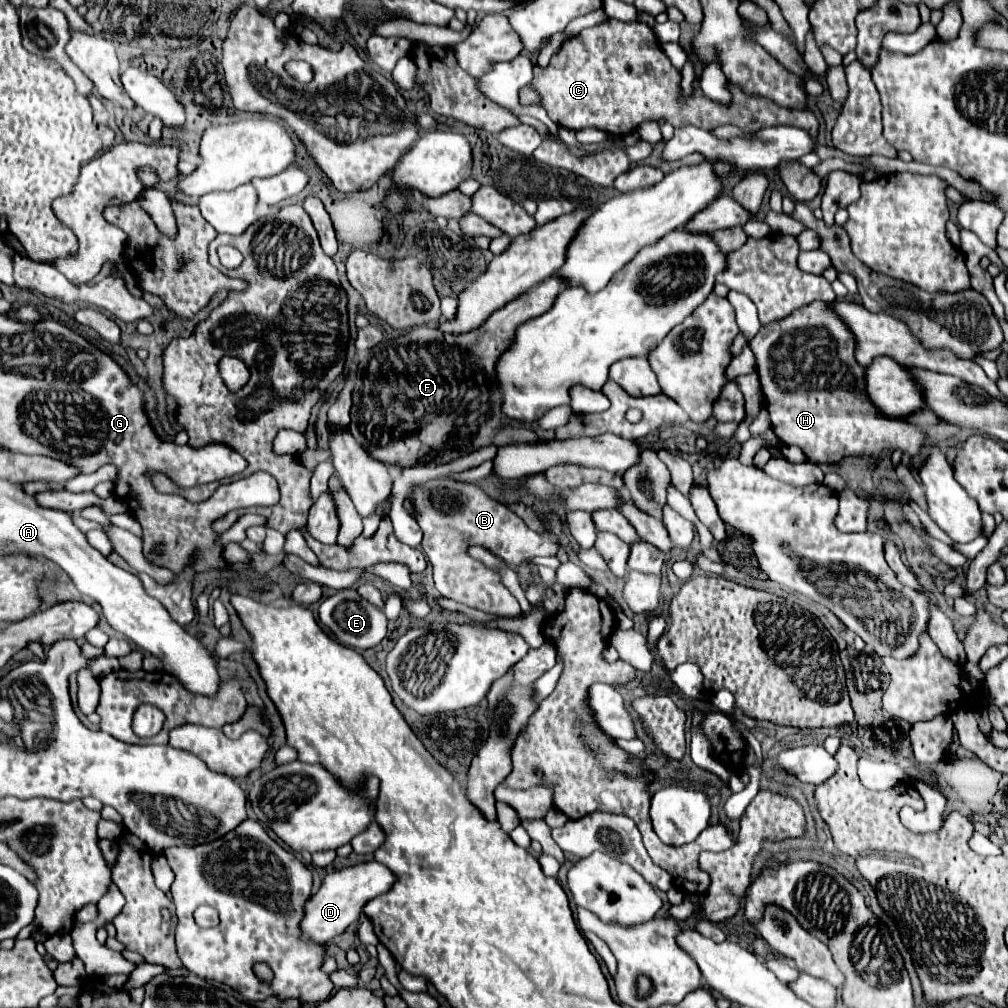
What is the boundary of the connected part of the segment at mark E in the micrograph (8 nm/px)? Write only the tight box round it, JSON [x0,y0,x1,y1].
[319,589,387,649]

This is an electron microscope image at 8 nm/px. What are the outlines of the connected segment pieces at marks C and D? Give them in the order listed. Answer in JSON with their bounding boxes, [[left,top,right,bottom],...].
[[529,19,819,139],[301,861,397,943]]

